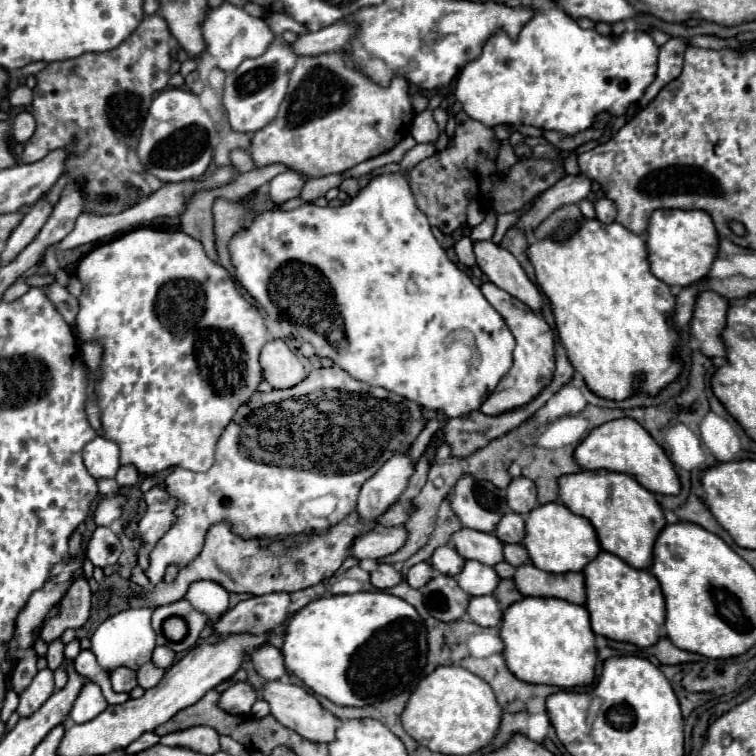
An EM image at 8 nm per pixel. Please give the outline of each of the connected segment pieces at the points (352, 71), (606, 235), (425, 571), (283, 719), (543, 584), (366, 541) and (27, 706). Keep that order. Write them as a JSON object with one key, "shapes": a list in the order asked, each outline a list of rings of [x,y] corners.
{"shapes":[[[[347,51],[301,55],[277,117],[253,133],[249,151],[257,167],[283,163],[307,177],[343,173],[393,149],[409,135],[413,117],[405,77],[393,77],[389,87],[381,87],[347,63]]],[[[587,219],[567,241],[537,241],[529,245],[527,255],[551,303],[569,361],[595,395],[611,401],[623,401],[635,393],[655,397],[677,381],[683,361],[675,355],[681,335],[671,327],[675,295],[651,273],[643,237],[619,223],[603,225]]],[[[417,563],[417,565],[413,565],[409,569],[405,581],[411,587],[419,589],[419,587],[425,587],[425,583],[429,583],[429,579],[433,579],[433,575],[435,575],[435,571],[433,571],[433,567],[429,563]]],[[[269,681],[263,687],[263,699],[269,703],[271,715],[281,725],[289,727],[291,731],[297,731],[303,739],[309,739],[313,743],[333,743],[339,719],[331,711],[323,709],[321,703],[315,699],[315,695],[311,695],[303,687],[293,685],[293,683],[285,683],[285,681]]],[[[523,565],[523,567],[517,567],[513,581],[525,597],[557,597],[569,603],[585,605],[583,573],[553,575],[537,569],[535,565]]],[[[375,527],[353,543],[351,555],[357,559],[383,559],[397,553],[407,543],[405,527]]],[[[49,669],[39,671],[35,675],[33,683],[23,691],[23,695],[19,699],[19,707],[17,707],[19,717],[33,715],[51,697],[53,691],[55,691],[55,687],[53,687],[53,671],[49,671]]]]}

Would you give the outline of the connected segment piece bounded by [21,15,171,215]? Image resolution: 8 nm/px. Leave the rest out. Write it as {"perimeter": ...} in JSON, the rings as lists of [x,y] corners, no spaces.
{"perimeter":[[[147,15],[137,31],[117,49],[101,55],[89,53],[77,59],[49,63],[35,75],[37,85],[33,89],[33,117],[37,121],[37,129],[25,143],[21,161],[35,163],[55,149],[71,149],[71,157],[65,165],[65,175],[69,177],[69,183],[79,185],[79,193],[83,197],[83,213],[117,215],[127,209],[121,207],[121,195],[125,195],[125,187],[141,187],[141,191],[149,191],[149,195],[153,195],[165,185],[155,175],[149,175],[145,167],[141,167],[141,161],[137,159],[137,139],[141,135],[141,127],[153,95],[165,89],[169,81],[169,39],[171,33],[165,19],[159,15]]]}

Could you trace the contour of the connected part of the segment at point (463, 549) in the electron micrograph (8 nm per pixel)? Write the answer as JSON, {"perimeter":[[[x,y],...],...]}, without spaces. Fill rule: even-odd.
{"perimeter":[[[461,529],[459,533],[453,535],[453,545],[465,559],[473,559],[491,567],[505,561],[503,555],[505,545],[491,533]]]}

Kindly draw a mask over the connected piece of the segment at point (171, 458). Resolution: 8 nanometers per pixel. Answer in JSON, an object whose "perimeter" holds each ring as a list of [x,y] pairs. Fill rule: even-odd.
{"perimeter":[[[133,229],[115,241],[109,241],[105,245],[95,247],[91,253],[87,253],[77,263],[77,277],[83,283],[83,293],[79,297],[79,313],[77,313],[77,333],[83,341],[99,341],[105,349],[103,363],[101,363],[101,381],[95,385],[101,405],[101,423],[105,437],[119,445],[121,451],[121,465],[133,465],[143,475],[155,475],[159,471],[165,471],[169,467],[183,467],[189,471],[207,471],[213,465],[215,445],[223,433],[223,429],[233,419],[237,407],[241,403],[247,403],[253,393],[257,393],[259,383],[263,379],[261,365],[259,365],[259,353],[261,347],[269,341],[267,325],[261,315],[261,311],[251,305],[239,291],[227,269],[223,269],[219,263],[211,261],[201,243],[193,237],[185,235],[183,231],[155,231],[155,229]]]}

